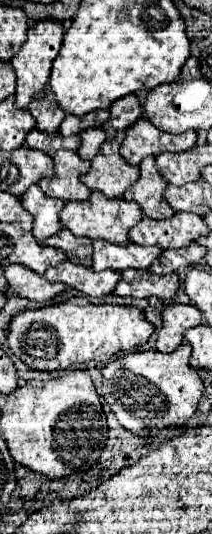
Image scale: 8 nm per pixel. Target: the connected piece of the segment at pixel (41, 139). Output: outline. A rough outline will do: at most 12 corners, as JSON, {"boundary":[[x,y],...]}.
{"boundary":[[32,130],[26,146],[52,156],[60,148],[60,138]]}

